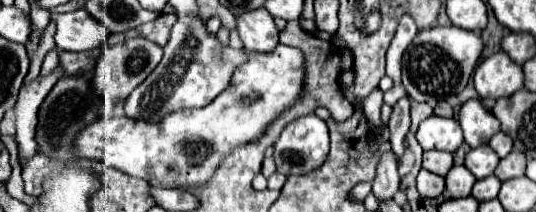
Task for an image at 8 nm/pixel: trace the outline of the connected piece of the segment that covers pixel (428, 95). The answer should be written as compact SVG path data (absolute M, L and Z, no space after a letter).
M434 26L420 30L402 54L402 84L408 96L416 102L428 102L430 106L458 96L466 88L482 50L484 42L478 32L456 26Z

